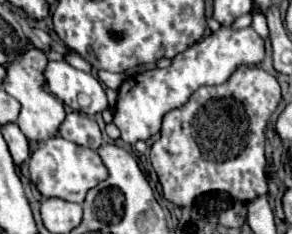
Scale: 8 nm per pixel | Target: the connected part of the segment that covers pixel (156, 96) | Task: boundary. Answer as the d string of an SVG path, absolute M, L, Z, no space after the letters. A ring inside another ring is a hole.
M221 27L203 41L191 45L187 51L179 53L169 67L137 73L125 79L117 91L117 105L113 117L113 123L121 131L121 139L129 145L133 145L139 139L147 141L149 137L159 133L163 115L171 109L183 107L199 87L219 85L227 81L229 75L239 65L259 65L263 57L265 57L263 39L251 27L245 29Z

